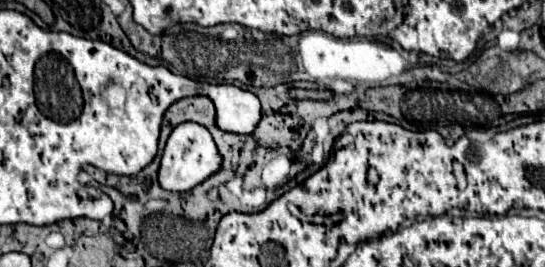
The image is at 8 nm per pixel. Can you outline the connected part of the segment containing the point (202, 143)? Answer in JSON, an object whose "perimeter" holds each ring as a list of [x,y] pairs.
{"perimeter":[[[179,124],[165,144],[163,162],[159,168],[159,184],[171,192],[189,192],[201,182],[205,182],[209,176],[219,172],[221,166],[223,158],[209,130],[201,124]]]}

